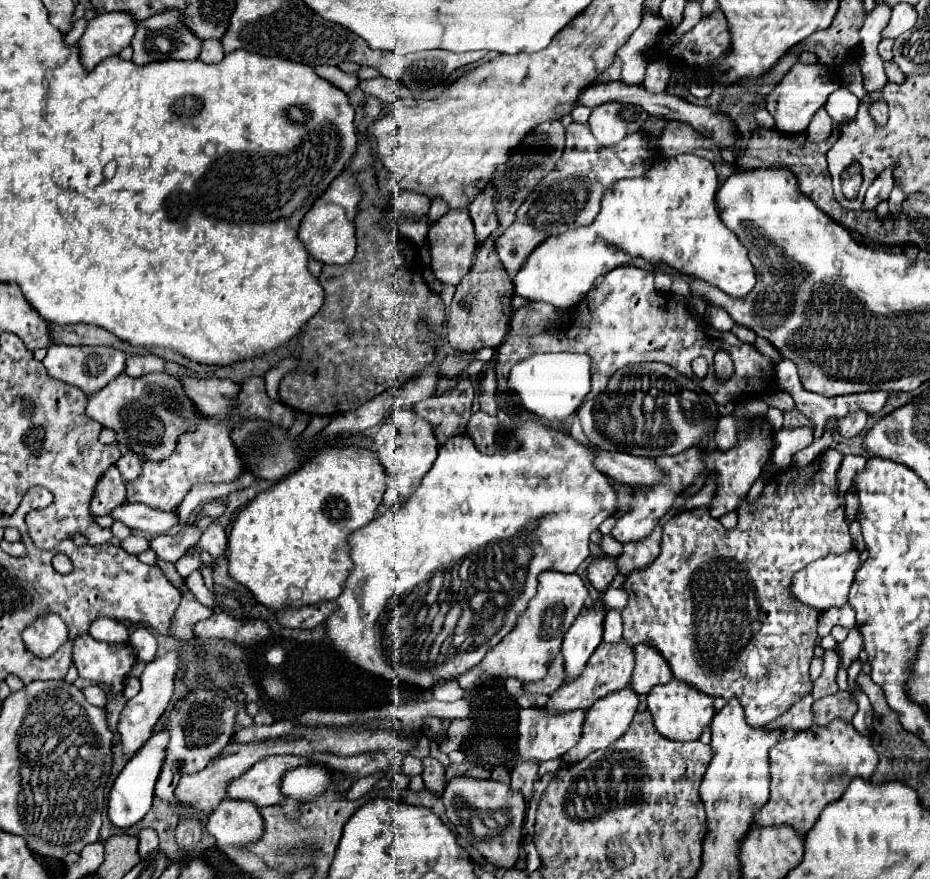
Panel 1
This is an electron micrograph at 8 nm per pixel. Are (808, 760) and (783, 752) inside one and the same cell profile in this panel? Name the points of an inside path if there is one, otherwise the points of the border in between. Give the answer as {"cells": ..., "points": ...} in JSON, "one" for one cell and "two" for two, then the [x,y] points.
{"cells":"one","points":[[786,759]]}

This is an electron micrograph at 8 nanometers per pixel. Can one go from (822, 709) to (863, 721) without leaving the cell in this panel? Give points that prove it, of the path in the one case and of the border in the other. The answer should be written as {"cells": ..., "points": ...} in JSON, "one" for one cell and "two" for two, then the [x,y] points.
{"cells":"two","points":[[850,692],[850,694],[854,697],[856,704],[858,705],[856,715],[855,718],[852,720],[852,723]]}

